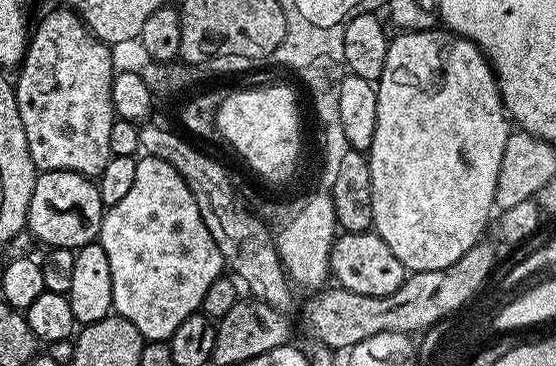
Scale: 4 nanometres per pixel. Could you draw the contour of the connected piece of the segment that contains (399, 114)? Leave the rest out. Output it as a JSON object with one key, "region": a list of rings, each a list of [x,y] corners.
{"region":[[[445,28],[432,30],[406,30],[398,33],[390,41],[385,57],[385,67],[381,77],[377,79],[377,119],[375,120],[375,136],[371,140],[371,148],[367,152],[371,168],[371,219],[372,229],[385,241],[387,248],[399,256],[406,271],[434,270],[447,268],[459,260],[476,244],[482,241],[485,225],[489,222],[489,213],[494,213],[495,186],[499,175],[499,164],[502,163],[503,148],[511,133],[511,122],[507,117],[504,102],[501,101],[501,87],[495,77],[495,71],[489,65],[481,49],[469,38],[463,38],[456,32]]]}

